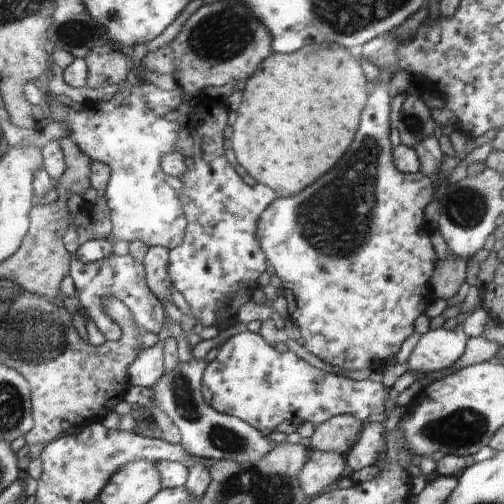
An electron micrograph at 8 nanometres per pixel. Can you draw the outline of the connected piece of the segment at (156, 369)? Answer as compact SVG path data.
M166 318L165 328L157 335L159 342L142 350L136 361L128 368L129 380L136 387L152 387L164 374L166 366L163 362L163 345L169 336L170 324Z

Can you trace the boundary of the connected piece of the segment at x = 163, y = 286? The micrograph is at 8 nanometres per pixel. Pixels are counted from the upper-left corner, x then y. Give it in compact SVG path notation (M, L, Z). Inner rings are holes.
M159 245L150 247L140 262L145 268L146 283L150 291L158 298L170 300L171 281L167 274L169 250Z

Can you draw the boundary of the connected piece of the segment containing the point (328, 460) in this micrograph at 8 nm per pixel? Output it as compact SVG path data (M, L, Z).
M310 449L306 465L300 472L299 482L305 496L319 496L328 486L341 479L345 458L331 451Z

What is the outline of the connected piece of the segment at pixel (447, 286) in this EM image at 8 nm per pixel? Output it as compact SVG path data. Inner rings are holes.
M448 254L444 260L438 259L431 275L431 286L435 297L449 300L465 283L469 272L468 259Z

